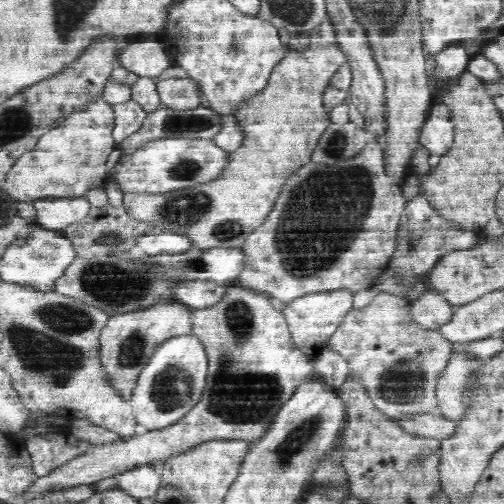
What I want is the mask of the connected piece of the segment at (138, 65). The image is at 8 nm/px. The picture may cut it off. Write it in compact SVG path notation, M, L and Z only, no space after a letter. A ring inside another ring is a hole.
M157 40L126 43L118 52L116 62L135 72L139 77L152 79L172 65L167 51L167 47Z

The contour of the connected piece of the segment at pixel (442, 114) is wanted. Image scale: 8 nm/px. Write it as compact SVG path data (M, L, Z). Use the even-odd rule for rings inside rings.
M433 103L427 119L420 130L419 143L429 154L444 155L453 146L454 127L448 120L448 110L439 103Z

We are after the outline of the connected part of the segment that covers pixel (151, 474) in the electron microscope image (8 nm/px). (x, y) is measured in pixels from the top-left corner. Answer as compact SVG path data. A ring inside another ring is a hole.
M151 465L136 467L117 476L119 488L124 489L130 496L154 498L162 488L162 477Z

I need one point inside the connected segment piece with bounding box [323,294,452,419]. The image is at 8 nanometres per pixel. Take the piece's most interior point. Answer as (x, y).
(400, 363)

